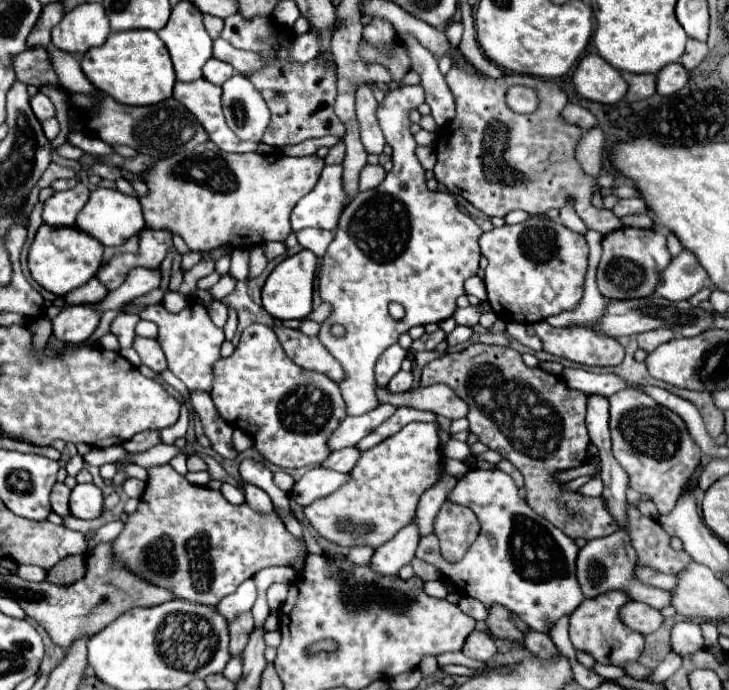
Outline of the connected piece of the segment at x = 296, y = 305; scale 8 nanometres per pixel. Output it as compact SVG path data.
M299 251L293 257L287 257L281 261L271 275L265 281L263 287L263 307L267 309L269 315L275 319L305 319L311 313L311 303L313 303L313 279L315 279L315 267L317 267L317 257L309 251Z

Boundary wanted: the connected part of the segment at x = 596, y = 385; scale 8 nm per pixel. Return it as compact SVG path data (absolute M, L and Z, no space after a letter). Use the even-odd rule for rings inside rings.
M565 368L562 378L572 389L583 391L587 396L600 394L610 397L621 389L629 389L631 383L615 374L594 374L583 368Z

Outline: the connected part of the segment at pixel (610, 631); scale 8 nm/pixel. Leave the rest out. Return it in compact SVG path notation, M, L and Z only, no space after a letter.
M613 589L609 593L601 593L597 597L585 599L573 613L571 613L571 623L569 623L569 635L571 643L577 651L585 651L593 655L593 659L601 665L615 665L615 667L625 667L627 663L633 663L639 659L643 651L643 635L629 629L621 617L619 611L625 603L629 603L631 597L625 591Z

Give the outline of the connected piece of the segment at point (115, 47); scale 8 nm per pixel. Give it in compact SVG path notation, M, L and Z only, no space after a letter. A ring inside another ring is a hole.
M119 31L111 33L105 45L93 47L83 55L81 69L87 79L109 97L123 105L155 105L171 97L175 71L165 43L155 31Z

